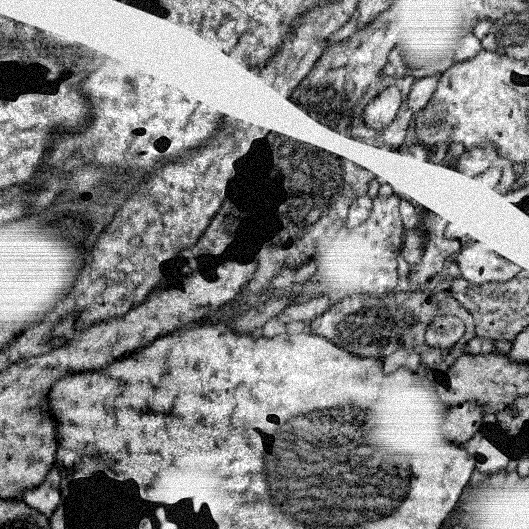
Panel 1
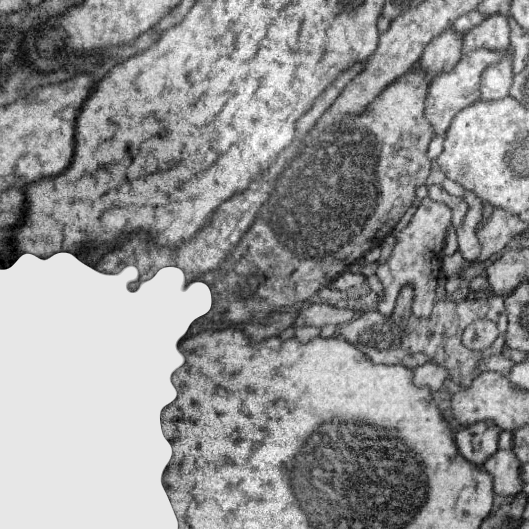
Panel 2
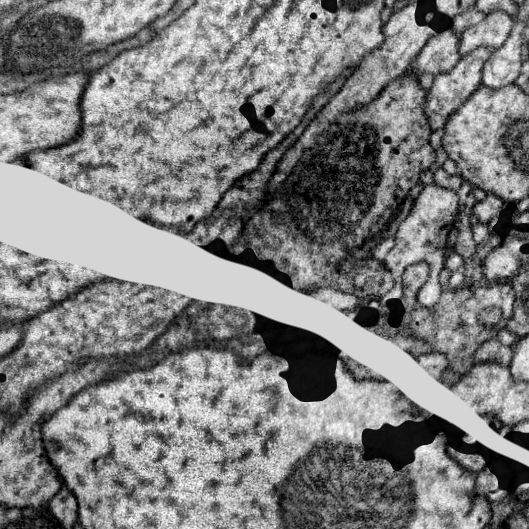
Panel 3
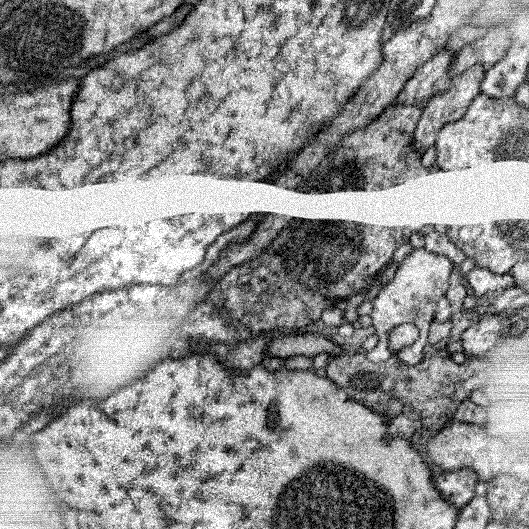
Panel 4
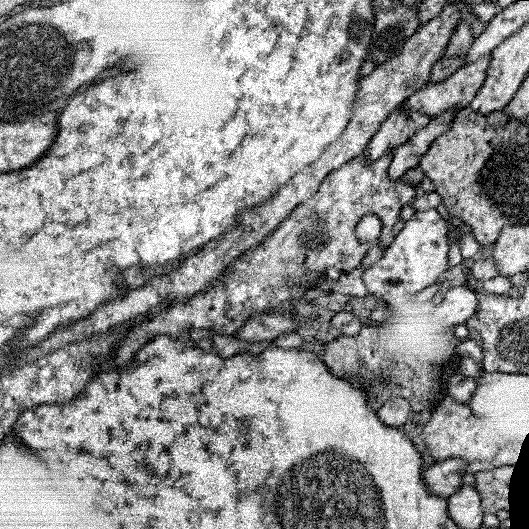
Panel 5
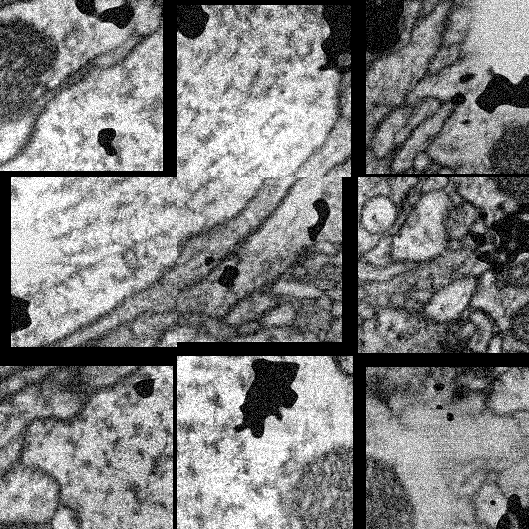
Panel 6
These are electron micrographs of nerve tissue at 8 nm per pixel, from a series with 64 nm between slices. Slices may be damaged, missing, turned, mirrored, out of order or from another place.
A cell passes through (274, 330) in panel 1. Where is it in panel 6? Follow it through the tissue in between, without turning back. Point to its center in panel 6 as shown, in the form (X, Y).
(285, 316)

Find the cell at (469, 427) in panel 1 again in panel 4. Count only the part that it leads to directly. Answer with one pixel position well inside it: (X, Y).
(459, 487)

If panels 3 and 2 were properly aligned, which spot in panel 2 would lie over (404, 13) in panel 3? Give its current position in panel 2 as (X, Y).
(398, 25)

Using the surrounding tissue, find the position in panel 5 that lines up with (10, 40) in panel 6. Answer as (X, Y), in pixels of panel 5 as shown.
(27, 44)

